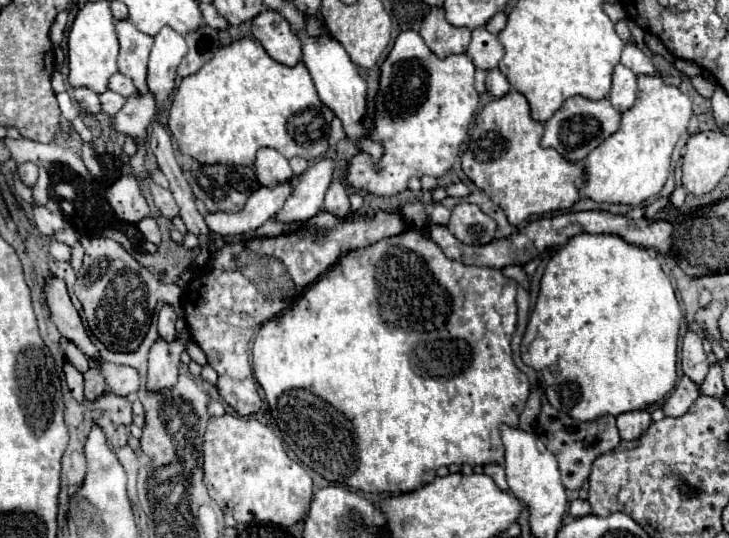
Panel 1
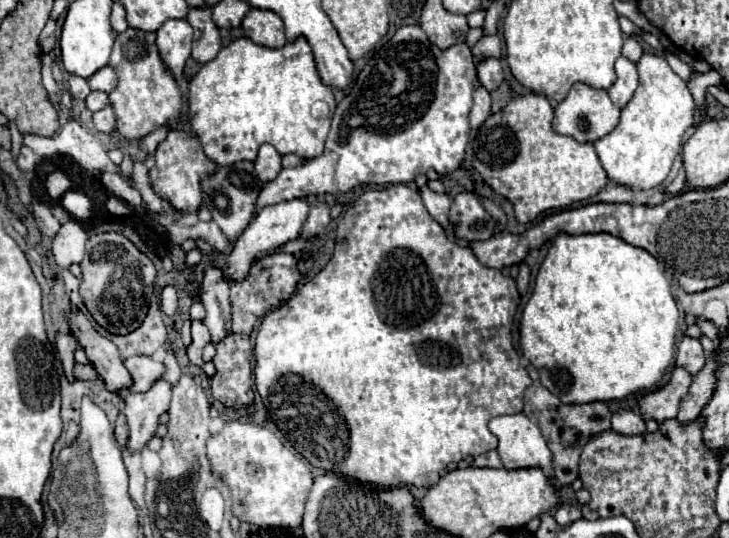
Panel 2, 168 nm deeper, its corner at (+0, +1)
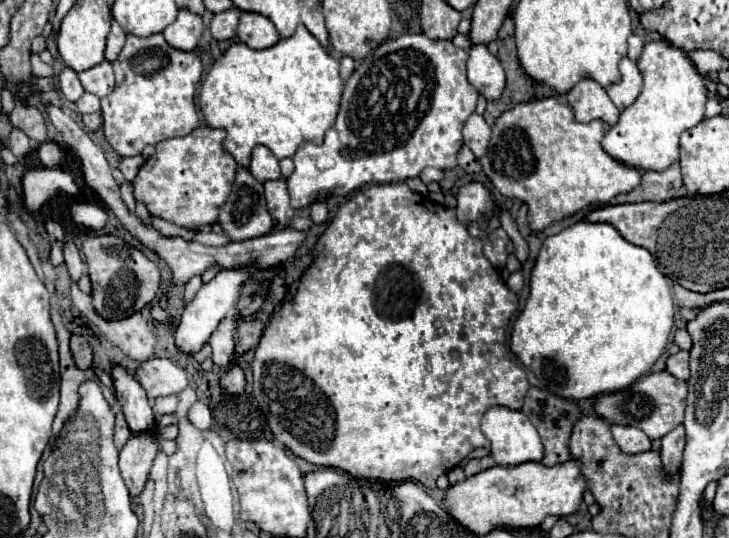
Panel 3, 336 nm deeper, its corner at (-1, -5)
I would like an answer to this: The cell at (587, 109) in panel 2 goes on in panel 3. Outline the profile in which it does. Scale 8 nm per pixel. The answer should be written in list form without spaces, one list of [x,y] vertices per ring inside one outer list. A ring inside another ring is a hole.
[[[581,80],[569,90],[567,100],[575,112],[575,122],[603,120],[607,126],[615,126],[619,120],[619,110],[595,80]]]

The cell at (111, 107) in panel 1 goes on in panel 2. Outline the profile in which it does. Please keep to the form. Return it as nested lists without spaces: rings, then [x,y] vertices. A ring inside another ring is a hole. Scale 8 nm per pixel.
[[[90,92],[90,96],[86,98],[86,108],[90,112],[102,110],[104,106],[108,106],[108,94],[106,92]]]

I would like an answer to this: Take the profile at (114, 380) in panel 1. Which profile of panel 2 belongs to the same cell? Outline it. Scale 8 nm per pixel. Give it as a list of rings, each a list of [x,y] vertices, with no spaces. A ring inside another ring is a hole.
[[[132,356],[132,358],[126,358],[124,364],[130,370],[134,380],[134,386],[130,388],[130,392],[148,392],[154,380],[160,380],[166,372],[164,364],[152,360],[150,356]]]

